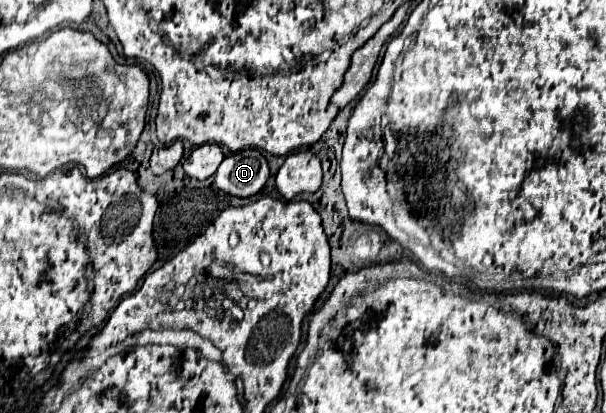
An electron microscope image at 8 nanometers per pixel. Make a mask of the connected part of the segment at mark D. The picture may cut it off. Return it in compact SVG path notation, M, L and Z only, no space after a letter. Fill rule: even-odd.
M248 148L226 156L216 170L216 186L232 196L250 198L262 190L270 176L268 162L260 150Z

